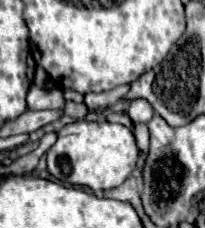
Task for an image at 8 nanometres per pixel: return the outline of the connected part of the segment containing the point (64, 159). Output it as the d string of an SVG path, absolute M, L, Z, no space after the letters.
M80 119L64 125L58 131L56 143L48 151L48 171L60 183L90 187L92 191L104 191L122 185L134 171L136 161L138 147L132 131L120 123L110 123L106 119Z

